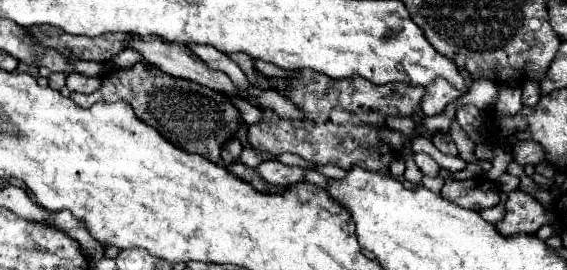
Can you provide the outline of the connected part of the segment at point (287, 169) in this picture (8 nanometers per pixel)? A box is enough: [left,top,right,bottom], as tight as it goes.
[258,160,304,186]

